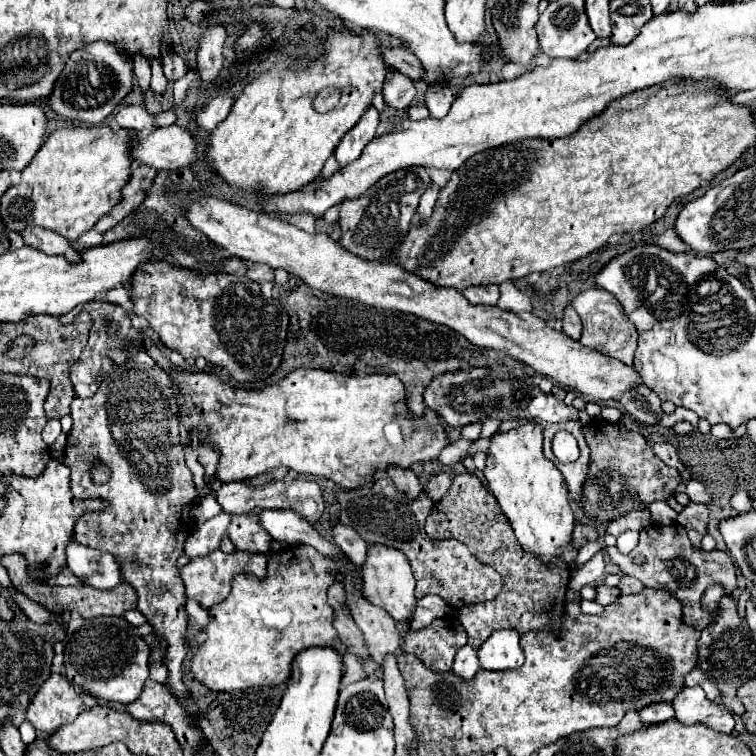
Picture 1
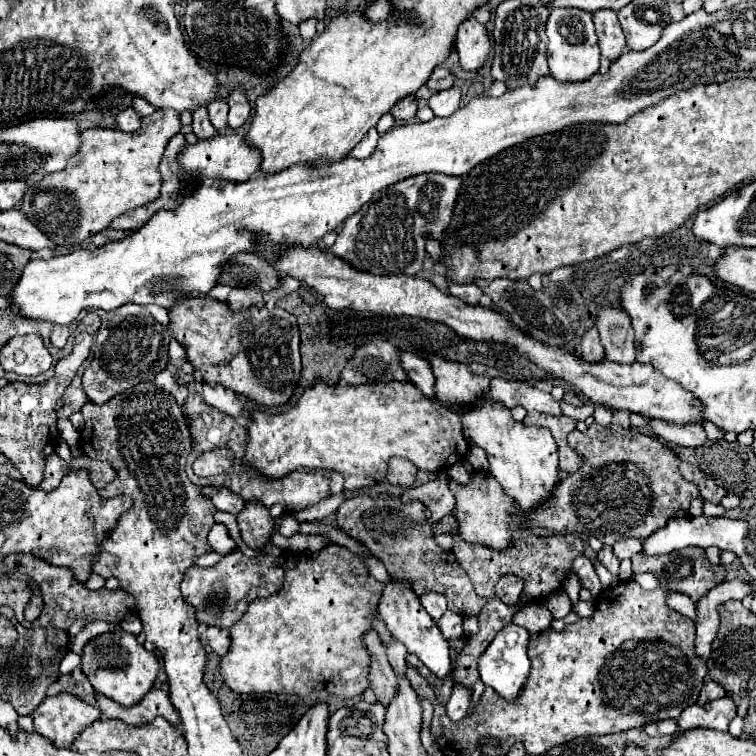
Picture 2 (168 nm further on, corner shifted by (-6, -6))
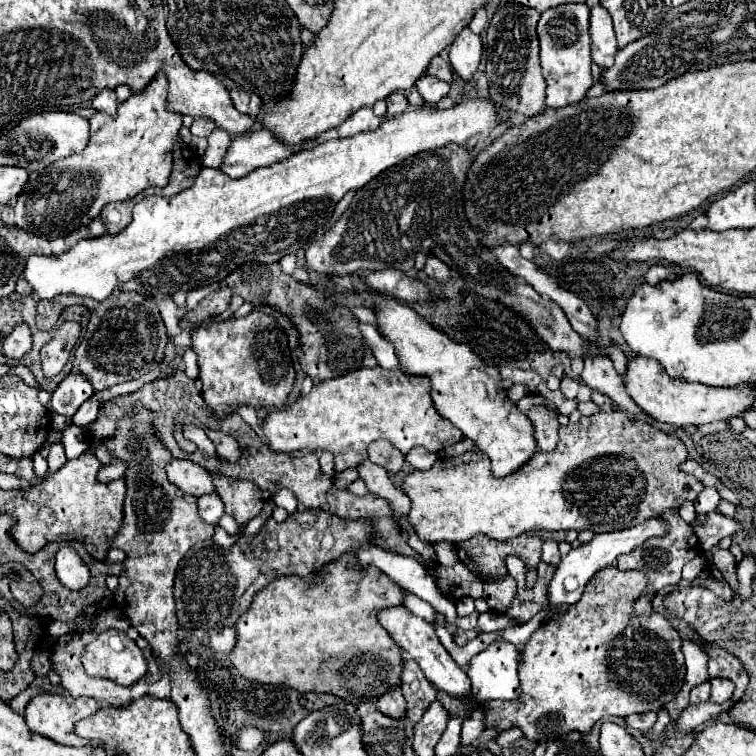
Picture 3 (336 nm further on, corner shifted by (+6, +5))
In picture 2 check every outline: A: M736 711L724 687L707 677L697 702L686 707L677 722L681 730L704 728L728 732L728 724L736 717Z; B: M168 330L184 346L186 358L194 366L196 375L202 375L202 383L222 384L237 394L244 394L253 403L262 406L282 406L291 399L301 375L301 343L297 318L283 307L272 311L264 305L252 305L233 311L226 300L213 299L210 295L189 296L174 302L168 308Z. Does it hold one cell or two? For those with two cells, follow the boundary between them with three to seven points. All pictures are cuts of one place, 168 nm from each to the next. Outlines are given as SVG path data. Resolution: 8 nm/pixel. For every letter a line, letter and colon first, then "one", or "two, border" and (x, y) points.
A: two, border (726, 696), (715, 698), (703, 704), (699, 704), (697, 701)
B: one

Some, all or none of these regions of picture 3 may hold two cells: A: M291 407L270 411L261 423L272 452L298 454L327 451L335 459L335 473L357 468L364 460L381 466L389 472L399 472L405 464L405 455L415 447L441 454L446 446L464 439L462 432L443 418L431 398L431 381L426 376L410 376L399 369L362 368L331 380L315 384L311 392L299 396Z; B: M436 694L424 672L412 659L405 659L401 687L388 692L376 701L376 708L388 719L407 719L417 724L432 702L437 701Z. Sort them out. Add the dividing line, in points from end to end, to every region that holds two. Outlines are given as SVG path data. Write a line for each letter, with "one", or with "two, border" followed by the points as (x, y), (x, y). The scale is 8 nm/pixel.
A: two, border (404, 455), (393, 444), (384, 438), (379, 438), (367, 446), (367, 459)
B: two, border (401, 687), (400, 690), (406, 702), (407, 718)

